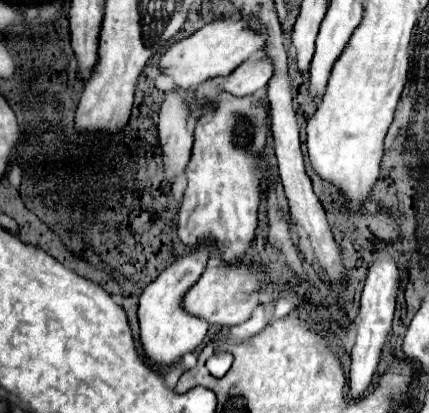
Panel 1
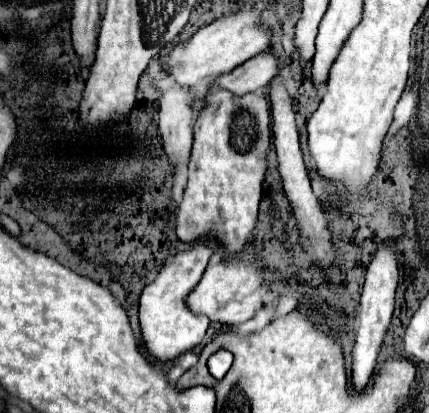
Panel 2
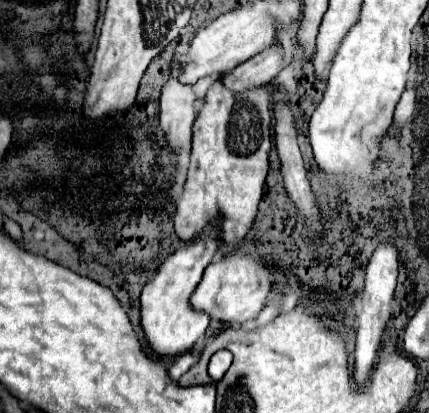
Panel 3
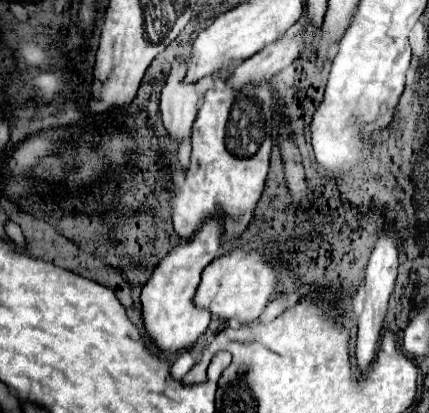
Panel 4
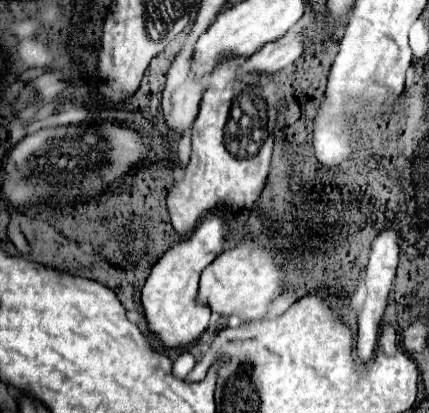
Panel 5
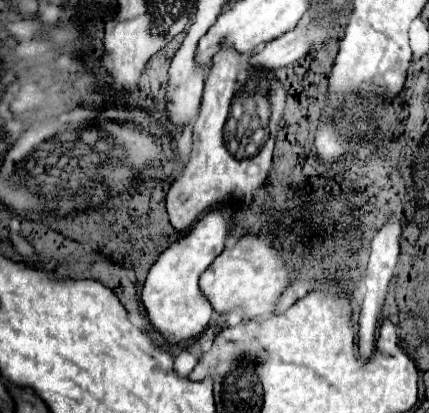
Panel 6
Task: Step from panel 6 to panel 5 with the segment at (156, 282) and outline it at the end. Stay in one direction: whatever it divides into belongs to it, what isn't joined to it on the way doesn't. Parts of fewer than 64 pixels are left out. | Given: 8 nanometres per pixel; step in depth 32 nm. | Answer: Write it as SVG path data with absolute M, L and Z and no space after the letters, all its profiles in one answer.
M208 214L188 238L166 250L152 266L150 276L142 288L142 306L150 330L158 334L164 346L178 348L182 344L188 344L208 328L212 310L208 308L208 304L202 304L198 300L198 280L202 270L222 252L226 232L226 220L220 214Z

